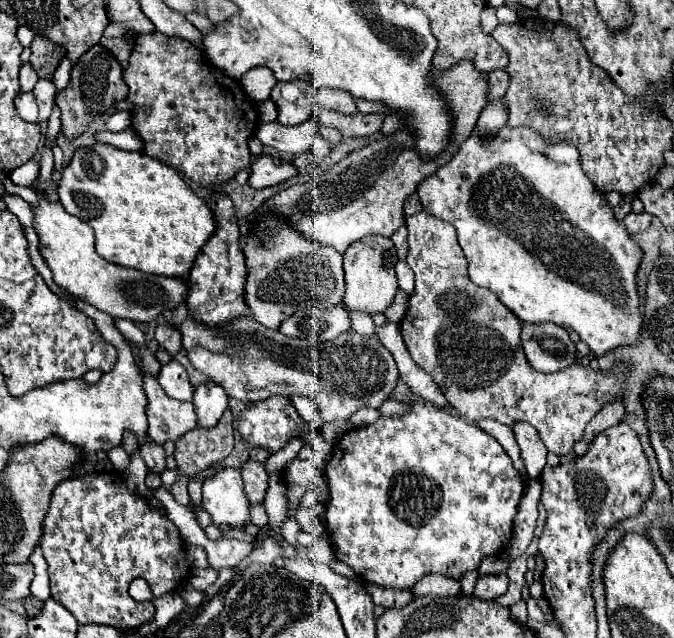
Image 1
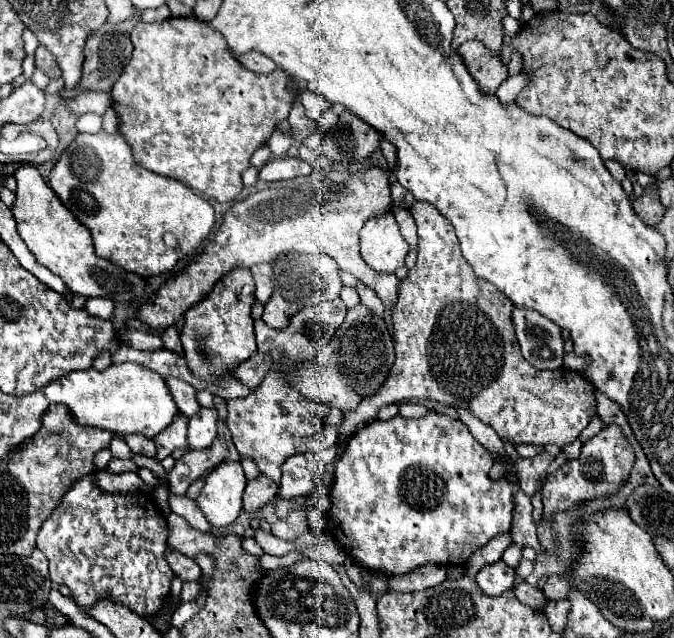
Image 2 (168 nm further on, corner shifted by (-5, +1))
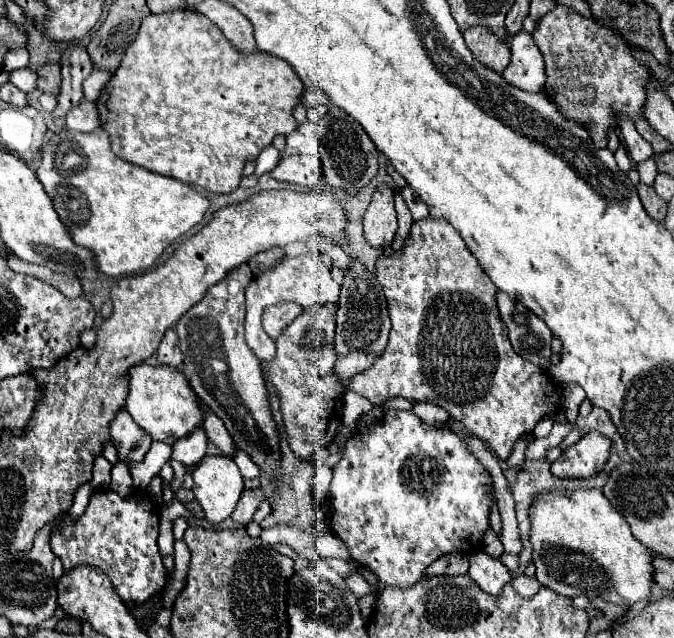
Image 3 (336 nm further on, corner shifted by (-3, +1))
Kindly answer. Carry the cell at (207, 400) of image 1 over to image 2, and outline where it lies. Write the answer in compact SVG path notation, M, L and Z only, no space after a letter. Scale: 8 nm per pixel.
M201 407L195 417L189 419L189 447L191 449L205 449L213 443L217 437L217 423L219 423L219 413L217 409Z

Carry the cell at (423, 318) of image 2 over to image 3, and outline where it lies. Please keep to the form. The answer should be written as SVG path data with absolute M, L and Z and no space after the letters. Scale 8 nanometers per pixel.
M435 217L415 221L403 251L379 255L375 269L379 285L387 297L393 327L383 355L379 355L367 371L353 375L349 379L349 389L361 393L373 405L381 405L393 397L403 397L413 403L435 403L443 407L449 417L465 423L473 435L489 443L495 455L503 461L509 457L513 443L529 435L539 419L561 411L561 385L543 373L541 367L527 363L513 351L507 327L501 323L497 311L497 287L479 267L479 261L471 255L459 231L447 221Z

